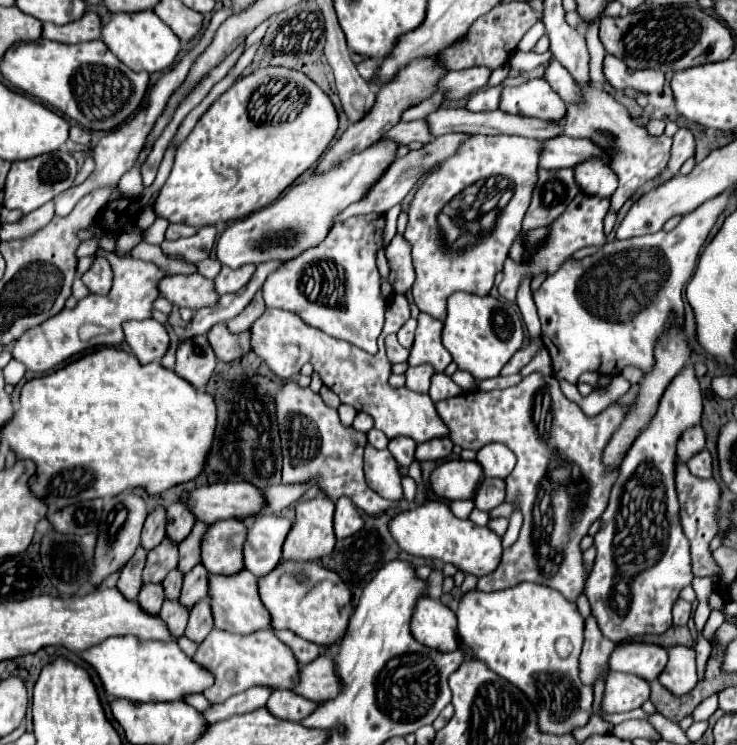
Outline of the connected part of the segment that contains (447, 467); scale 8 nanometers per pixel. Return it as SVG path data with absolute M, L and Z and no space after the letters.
M449 459L439 463L429 477L433 493L449 501L473 499L479 481L483 481L481 465L477 461L463 459Z

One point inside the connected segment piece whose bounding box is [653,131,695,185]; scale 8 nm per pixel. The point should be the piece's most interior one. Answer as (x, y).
(683, 147)

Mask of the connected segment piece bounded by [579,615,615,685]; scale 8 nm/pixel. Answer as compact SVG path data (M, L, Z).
M593 615L585 619L585 643L583 651L579 657L579 669L581 669L581 679L587 685L593 685L595 679L603 669L607 669L607 659L615 645L603 637L603 633L597 627L597 621Z

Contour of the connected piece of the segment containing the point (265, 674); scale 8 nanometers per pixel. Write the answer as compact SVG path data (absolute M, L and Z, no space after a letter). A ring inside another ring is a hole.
M213 629L199 645L197 653L193 655L193 661L199 661L199 665L211 669L215 677L211 689L203 691L209 703L223 703L227 697L241 693L253 685L291 689L299 681L299 665L291 649L287 649L287 645L283 645L271 629L261 629L249 635L235 635L221 629Z

